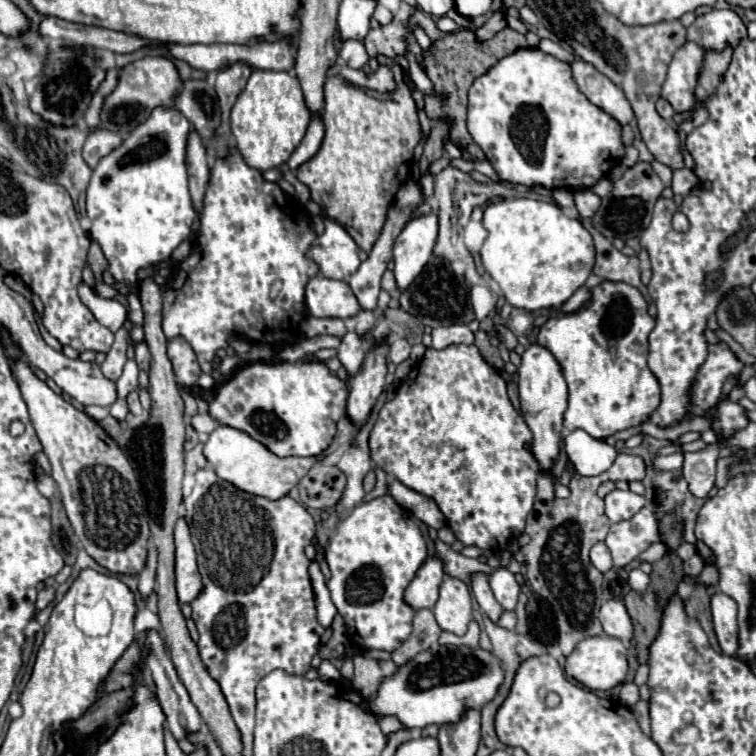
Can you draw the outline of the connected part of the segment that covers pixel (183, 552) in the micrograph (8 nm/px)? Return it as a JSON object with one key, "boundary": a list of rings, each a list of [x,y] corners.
{"boundary":[[[178,519],[174,529],[176,591],[180,603],[192,603],[202,591],[202,579],[196,565],[196,551],[190,539],[190,529],[184,519]]]}

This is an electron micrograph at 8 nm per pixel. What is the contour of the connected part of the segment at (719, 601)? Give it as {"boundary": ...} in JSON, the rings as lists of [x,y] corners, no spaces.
{"boundary":[[[716,591],[712,595],[712,617],[714,631],[724,655],[734,657],[738,651],[738,621],[736,621],[736,601]]]}

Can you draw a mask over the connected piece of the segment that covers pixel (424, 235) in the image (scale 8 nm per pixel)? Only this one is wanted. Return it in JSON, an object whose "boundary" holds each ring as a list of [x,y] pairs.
{"boundary":[[[434,211],[430,215],[410,219],[398,235],[394,243],[394,275],[402,291],[416,279],[416,275],[432,257],[436,237],[438,215]]]}

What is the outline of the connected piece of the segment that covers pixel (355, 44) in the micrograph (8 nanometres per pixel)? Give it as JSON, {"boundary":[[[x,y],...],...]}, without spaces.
{"boundary":[[[348,39],[342,49],[338,51],[338,55],[346,61],[348,67],[352,69],[362,69],[366,63],[368,63],[368,53],[366,53],[366,47],[362,41],[354,41],[354,39]]]}

